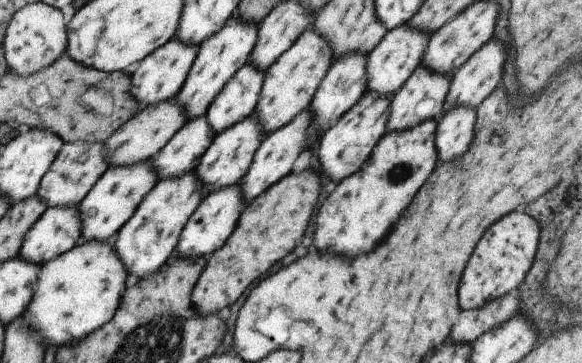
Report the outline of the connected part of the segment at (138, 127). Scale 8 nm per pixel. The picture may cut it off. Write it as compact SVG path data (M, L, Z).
M176 98L168 99L164 103L156 103L152 107L143 107L129 121L126 121L117 131L114 131L106 141L103 141L104 159L108 167L128 167L136 163L152 160L157 152L166 144L166 141L184 126L182 105L176 103Z

